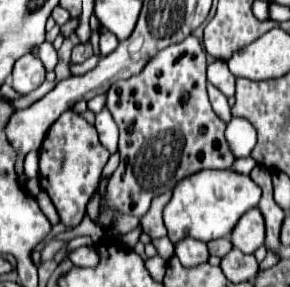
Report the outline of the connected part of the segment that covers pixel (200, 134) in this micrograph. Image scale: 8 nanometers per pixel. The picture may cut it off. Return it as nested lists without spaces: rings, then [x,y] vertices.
[[[193,34],[185,38],[179,44],[171,44],[165,50],[157,52],[141,70],[141,74],[135,74],[127,80],[115,82],[107,90],[107,108],[111,110],[117,126],[119,126],[119,154],[121,162],[119,168],[113,172],[109,186],[107,186],[107,196],[105,204],[109,210],[101,210],[101,228],[111,226],[113,212],[123,212],[141,218],[147,214],[151,200],[171,188],[175,184],[203,168],[229,168],[233,164],[233,156],[229,154],[229,146],[225,146],[225,122],[217,118],[213,112],[205,86],[207,70],[207,60],[205,60],[205,50],[199,38]]]

